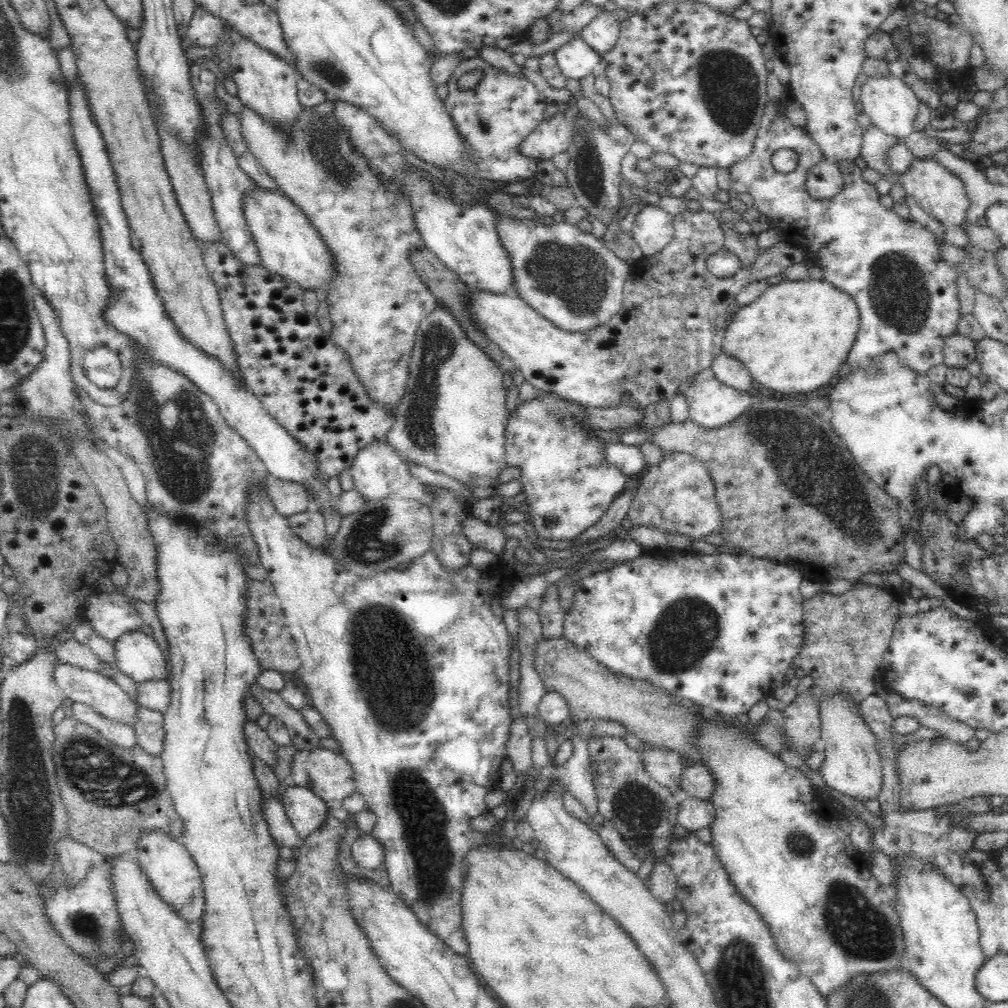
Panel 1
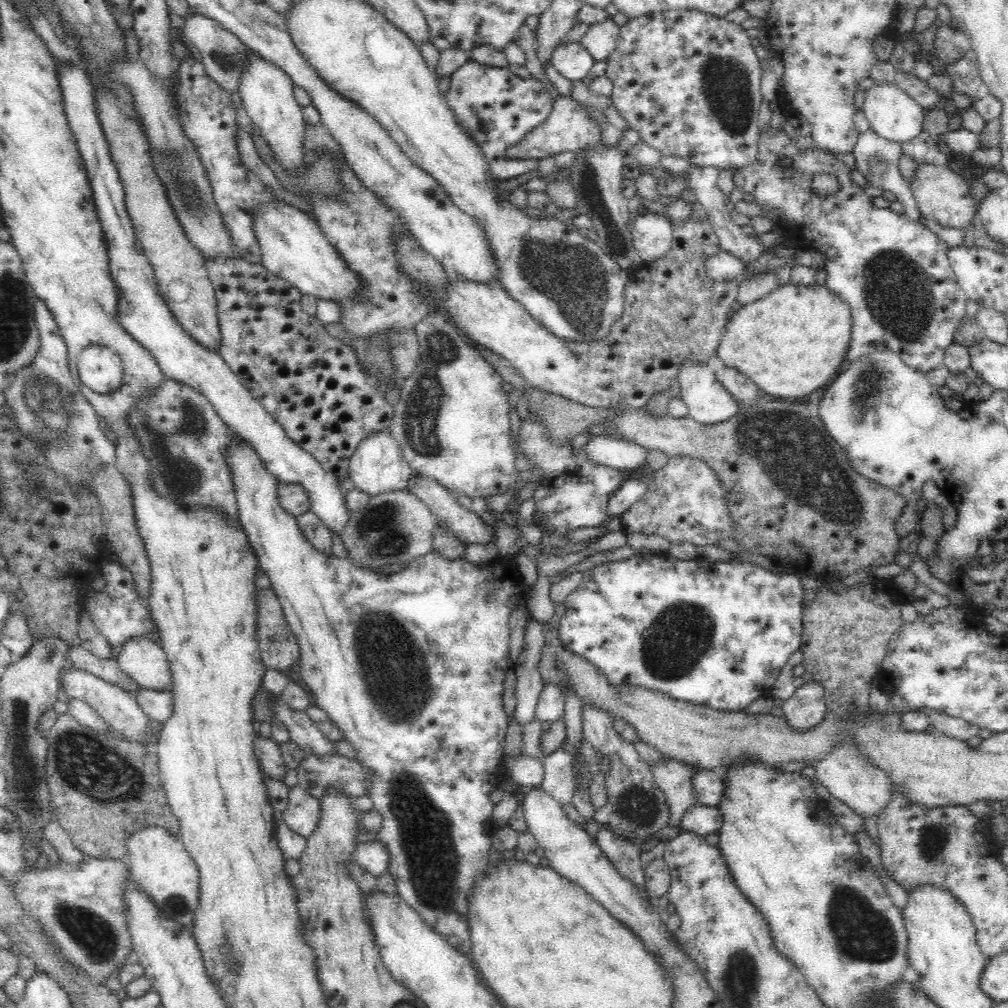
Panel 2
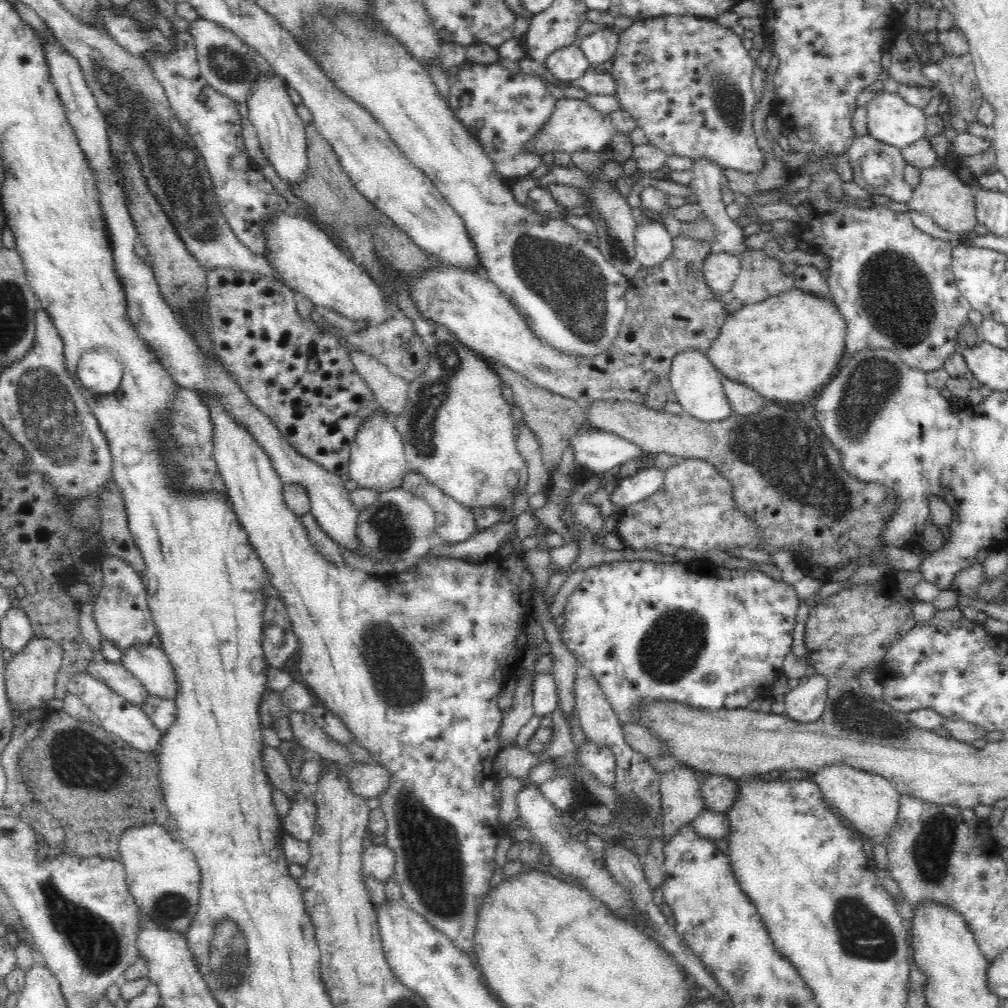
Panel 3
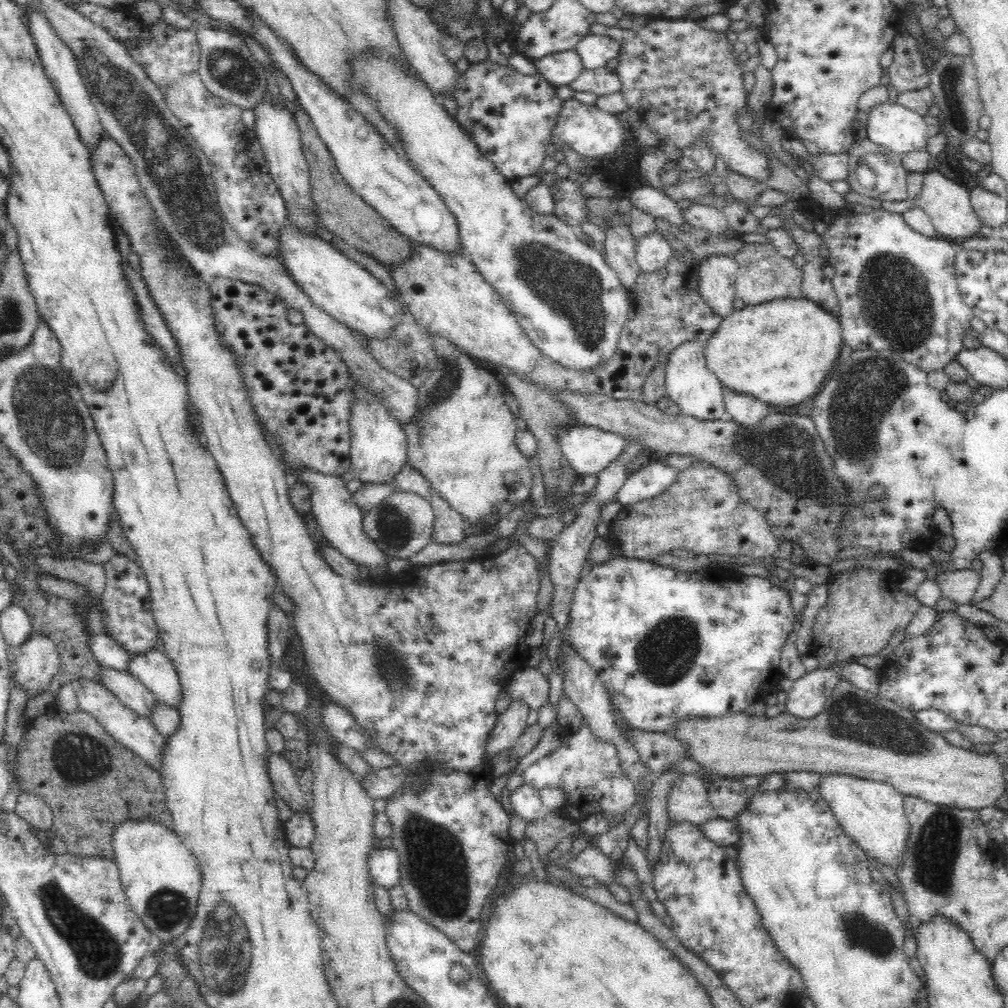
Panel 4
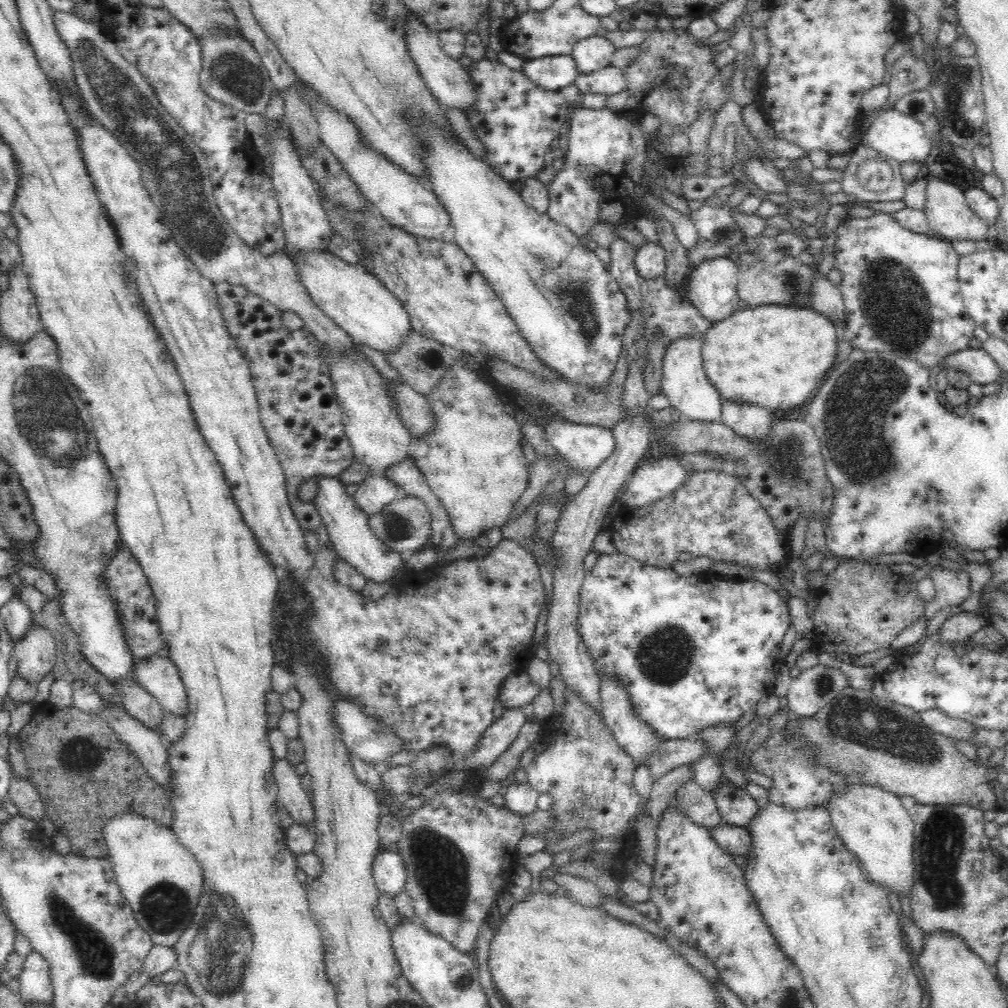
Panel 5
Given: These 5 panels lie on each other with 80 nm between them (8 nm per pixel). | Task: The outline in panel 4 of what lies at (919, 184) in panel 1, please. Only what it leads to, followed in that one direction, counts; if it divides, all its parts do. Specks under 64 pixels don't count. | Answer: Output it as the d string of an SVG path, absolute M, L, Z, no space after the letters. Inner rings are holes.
M929 170L924 172L923 182L922 196L918 200L882 201L881 208L888 212L901 214L905 210L918 207L930 217L937 236L942 236L942 238L954 242L979 234L978 232L984 224L972 209L969 198L969 185L960 186L960 184L956 184L954 180L948 179L942 173Z

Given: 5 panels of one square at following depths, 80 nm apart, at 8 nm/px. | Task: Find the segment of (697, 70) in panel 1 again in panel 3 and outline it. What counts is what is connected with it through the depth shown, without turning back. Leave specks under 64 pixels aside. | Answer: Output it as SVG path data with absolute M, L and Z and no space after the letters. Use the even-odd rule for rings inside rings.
M678 14L634 21L632 26L620 33L616 54L611 58L614 64L612 64L610 72L617 82L615 95L621 102L621 108L636 118L638 127L646 133L650 145L660 148L668 157L678 155L679 157L687 157L693 162L699 159L708 159L721 168L730 168L746 174L760 174L764 170L764 154L758 148L752 125L752 110L754 110L757 99L756 94L752 91L752 78L750 77L752 76L754 62L750 59L748 51L742 47L741 38L742 36L737 28L720 26L706 17Z

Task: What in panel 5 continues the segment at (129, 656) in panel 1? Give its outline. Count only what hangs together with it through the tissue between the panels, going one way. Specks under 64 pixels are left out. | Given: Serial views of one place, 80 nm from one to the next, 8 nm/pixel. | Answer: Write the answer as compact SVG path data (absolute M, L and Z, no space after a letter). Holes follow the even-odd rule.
M158 655L137 663L134 673L138 684L160 703L164 712L184 717L188 710L187 693L173 662Z

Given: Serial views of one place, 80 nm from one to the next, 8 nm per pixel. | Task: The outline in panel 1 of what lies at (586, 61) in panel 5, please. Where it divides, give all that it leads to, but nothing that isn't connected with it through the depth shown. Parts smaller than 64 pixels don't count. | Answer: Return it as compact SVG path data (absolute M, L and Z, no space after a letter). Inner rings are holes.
M602 11L578 34L598 55L607 53L618 40L621 26L612 12Z

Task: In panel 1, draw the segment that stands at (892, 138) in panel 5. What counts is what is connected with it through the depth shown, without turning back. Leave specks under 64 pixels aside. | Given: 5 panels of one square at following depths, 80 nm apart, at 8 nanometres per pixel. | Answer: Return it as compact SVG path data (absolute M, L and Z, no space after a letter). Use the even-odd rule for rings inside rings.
M894 76L868 77L861 88L860 99L863 104L863 113L870 118L872 125L878 127L884 134L894 136L900 141L916 132L922 125L916 120L920 101L914 95L914 91L906 86L902 79L896 79Z

